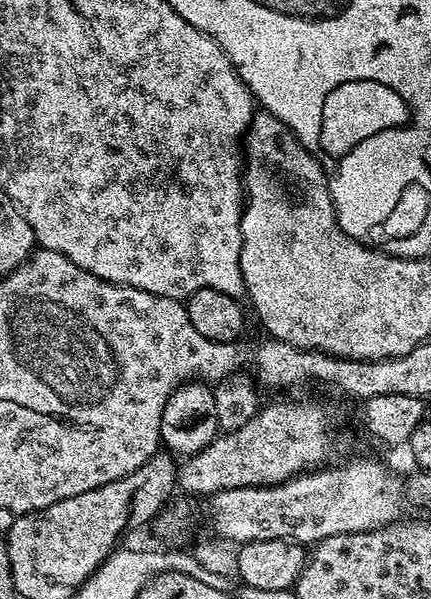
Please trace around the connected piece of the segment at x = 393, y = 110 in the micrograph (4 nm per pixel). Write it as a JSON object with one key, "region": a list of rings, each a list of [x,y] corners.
{"region":[[[346,81],[340,87],[334,87],[330,92],[330,98],[326,100],[326,109],[318,110],[318,125],[323,130],[334,132],[335,141],[333,147],[327,148],[324,155],[338,155],[340,151],[350,151],[351,147],[362,145],[365,141],[374,141],[374,133],[386,131],[388,125],[393,129],[399,128],[400,98],[396,93],[372,85],[372,83],[358,83],[358,81]]]}

